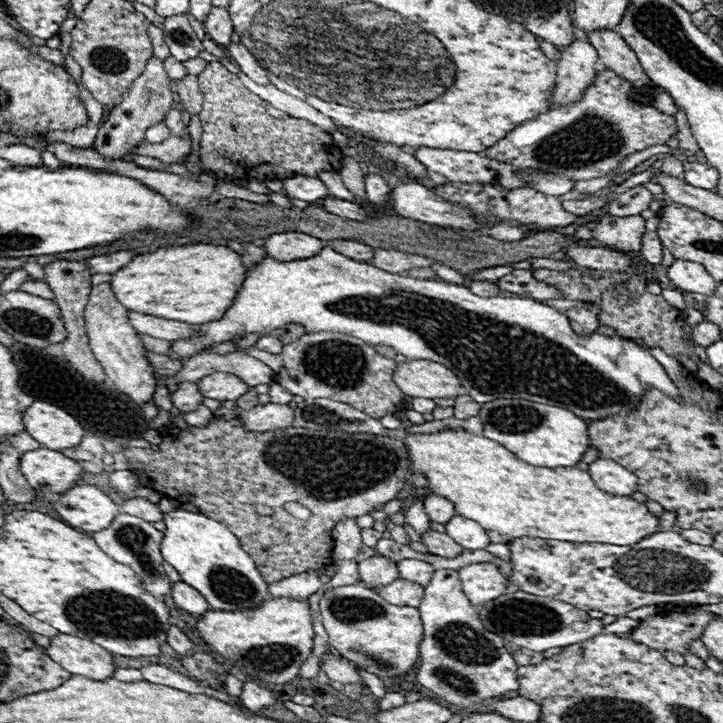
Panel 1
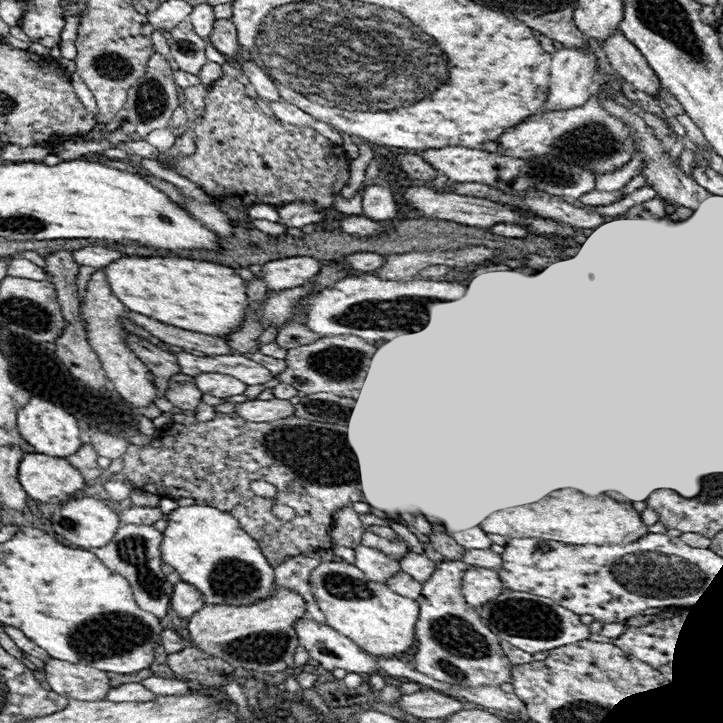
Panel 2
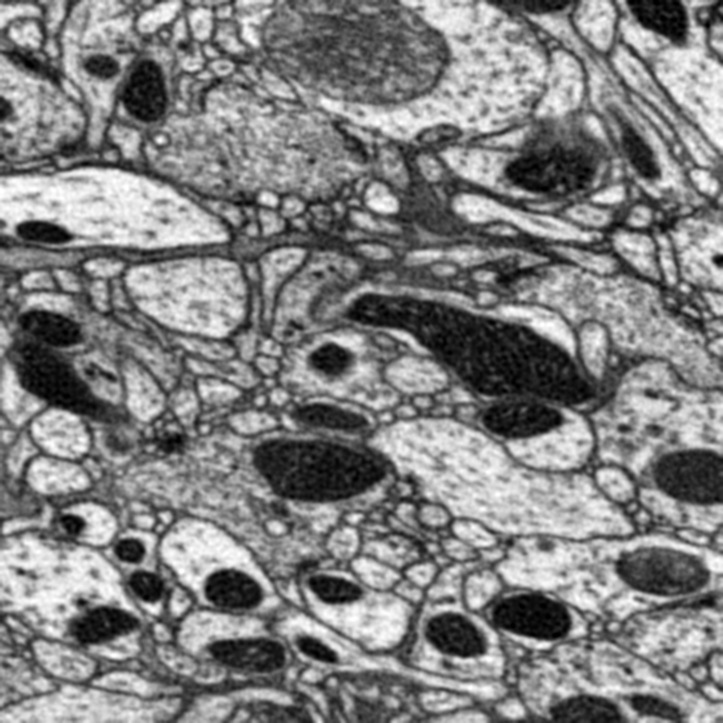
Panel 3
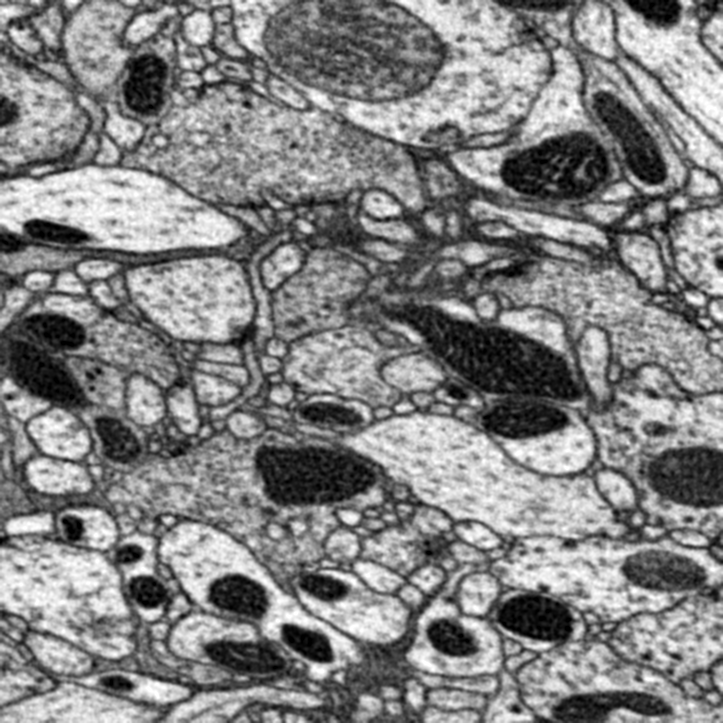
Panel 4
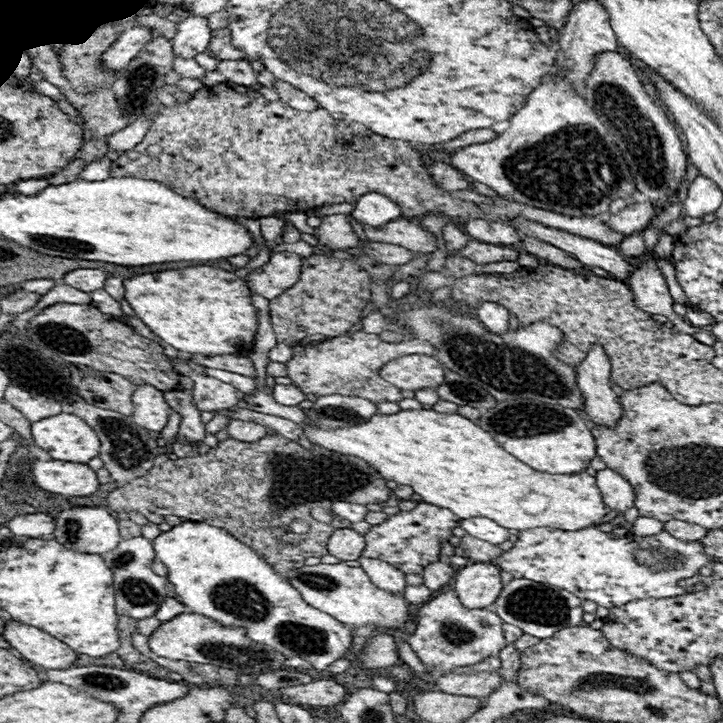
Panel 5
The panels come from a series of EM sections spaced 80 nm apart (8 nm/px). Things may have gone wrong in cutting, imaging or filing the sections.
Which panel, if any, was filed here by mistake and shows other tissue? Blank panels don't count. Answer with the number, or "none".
none

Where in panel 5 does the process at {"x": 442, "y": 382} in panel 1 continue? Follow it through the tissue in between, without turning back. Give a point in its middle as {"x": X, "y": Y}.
{"x": 410, "y": 373}

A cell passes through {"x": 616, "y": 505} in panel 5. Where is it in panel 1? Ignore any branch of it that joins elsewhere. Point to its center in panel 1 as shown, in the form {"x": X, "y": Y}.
{"x": 608, "y": 476}

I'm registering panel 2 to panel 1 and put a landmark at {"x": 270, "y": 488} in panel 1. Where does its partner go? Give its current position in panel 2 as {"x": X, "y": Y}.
{"x": 272, "y": 468}

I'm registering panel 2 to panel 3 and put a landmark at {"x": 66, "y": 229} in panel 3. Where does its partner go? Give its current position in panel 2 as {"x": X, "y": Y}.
{"x": 55, "y": 220}

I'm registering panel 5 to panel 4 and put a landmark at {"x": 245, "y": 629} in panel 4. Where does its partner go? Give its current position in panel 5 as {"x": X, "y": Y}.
{"x": 240, "y": 627}

